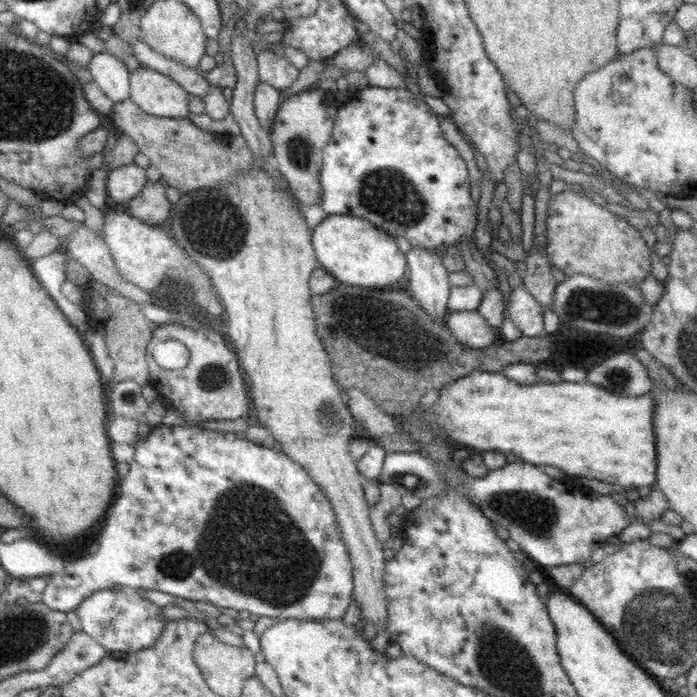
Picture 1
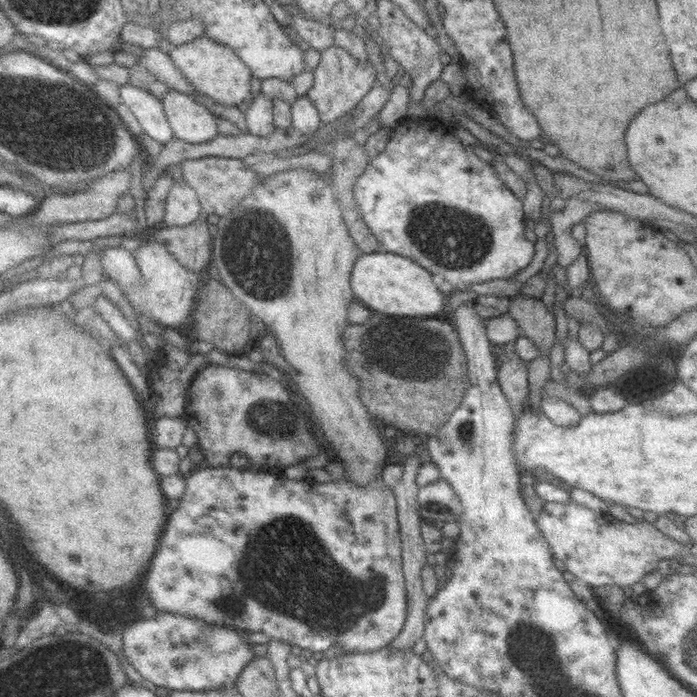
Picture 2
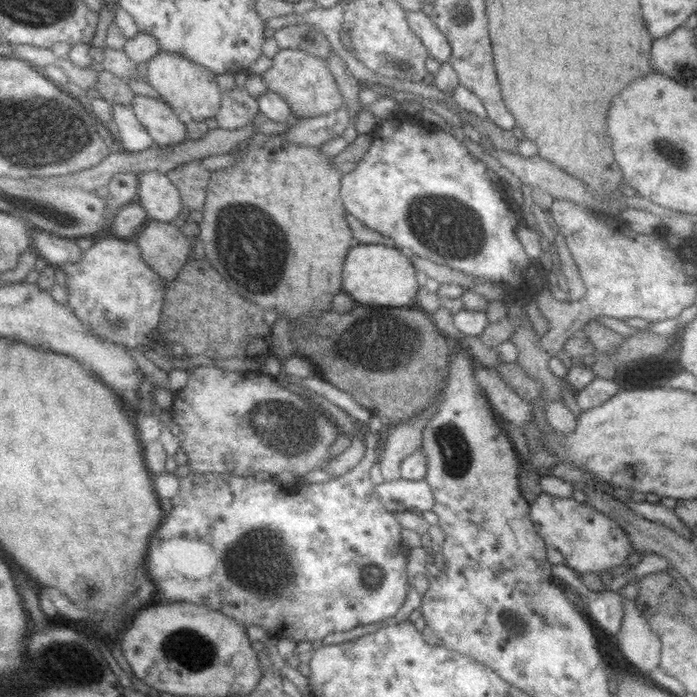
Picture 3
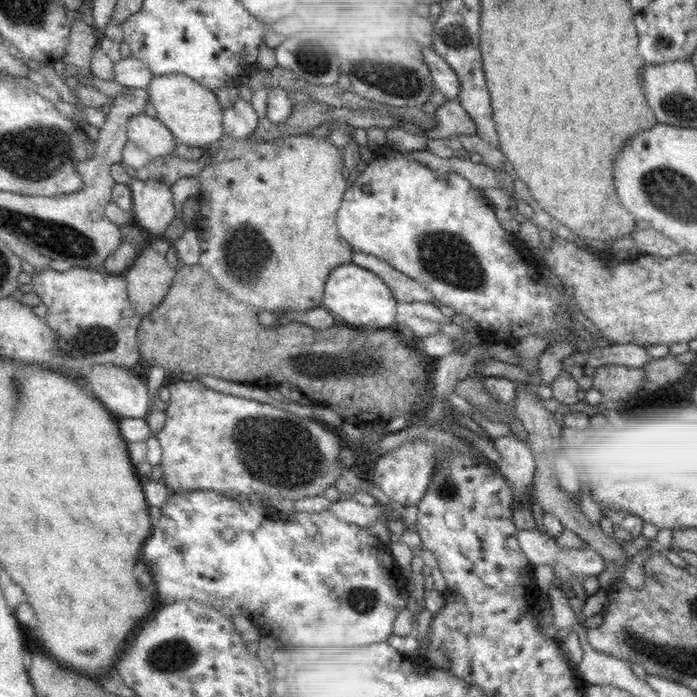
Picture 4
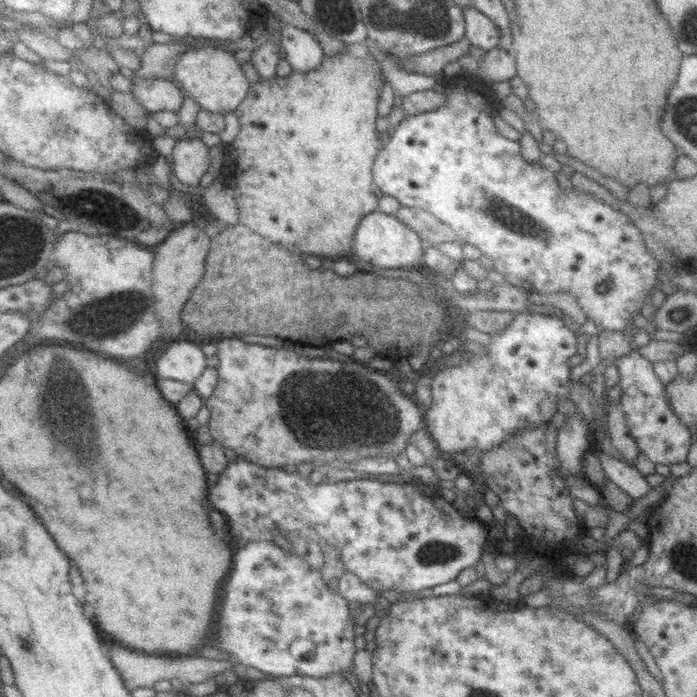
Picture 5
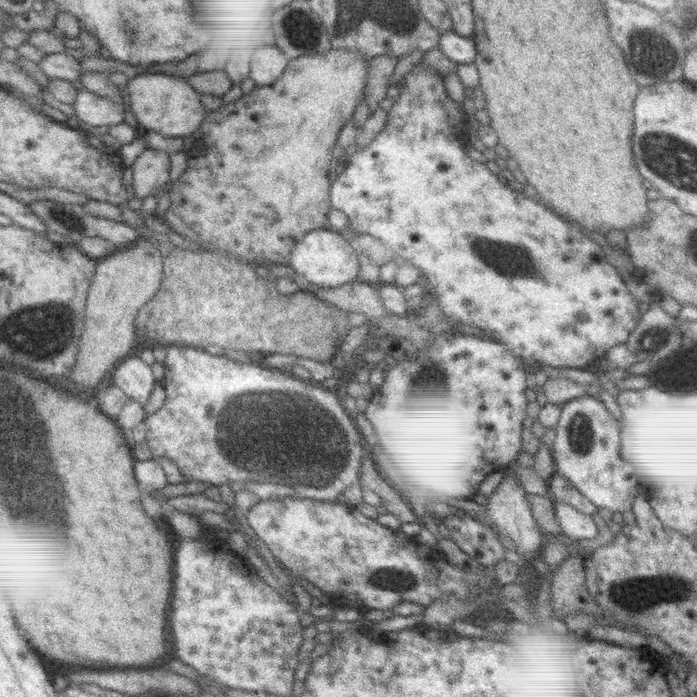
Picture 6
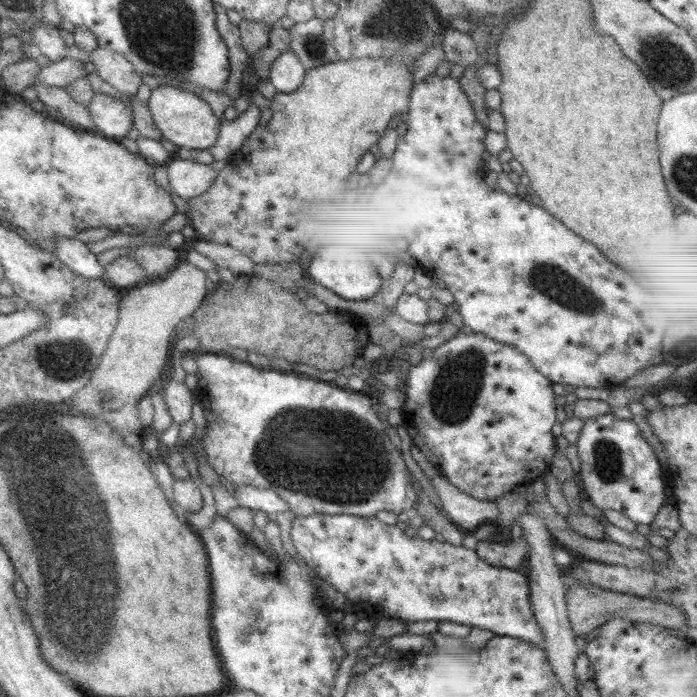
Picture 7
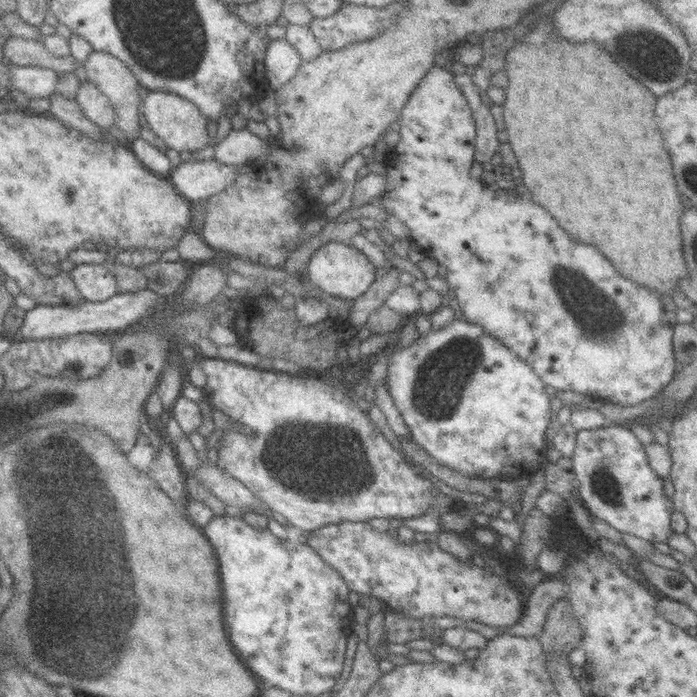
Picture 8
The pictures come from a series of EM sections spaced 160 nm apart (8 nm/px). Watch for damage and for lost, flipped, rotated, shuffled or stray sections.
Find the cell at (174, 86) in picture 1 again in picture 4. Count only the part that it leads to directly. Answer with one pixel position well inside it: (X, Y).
(152, 135)

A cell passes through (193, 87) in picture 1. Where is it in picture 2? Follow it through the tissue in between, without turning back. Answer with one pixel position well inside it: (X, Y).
(156, 62)

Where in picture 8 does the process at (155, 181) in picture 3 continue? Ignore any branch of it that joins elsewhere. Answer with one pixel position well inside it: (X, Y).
(195, 181)

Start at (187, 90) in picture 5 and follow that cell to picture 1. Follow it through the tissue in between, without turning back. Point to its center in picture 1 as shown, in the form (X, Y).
(168, 27)

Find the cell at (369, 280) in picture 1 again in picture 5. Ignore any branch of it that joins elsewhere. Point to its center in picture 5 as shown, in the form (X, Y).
(382, 240)

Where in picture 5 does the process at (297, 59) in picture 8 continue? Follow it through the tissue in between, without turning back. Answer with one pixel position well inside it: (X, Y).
(304, 53)

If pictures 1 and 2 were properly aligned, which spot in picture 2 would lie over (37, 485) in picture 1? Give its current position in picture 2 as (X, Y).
(78, 524)

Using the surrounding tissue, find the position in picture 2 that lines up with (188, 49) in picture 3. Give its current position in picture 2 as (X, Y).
(220, 46)

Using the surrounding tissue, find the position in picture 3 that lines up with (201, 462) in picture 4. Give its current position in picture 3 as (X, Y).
(219, 453)

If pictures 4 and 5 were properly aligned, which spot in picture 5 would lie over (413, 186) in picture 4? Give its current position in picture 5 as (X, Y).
(440, 129)

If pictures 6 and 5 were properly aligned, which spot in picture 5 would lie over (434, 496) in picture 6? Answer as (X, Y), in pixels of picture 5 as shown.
(498, 466)

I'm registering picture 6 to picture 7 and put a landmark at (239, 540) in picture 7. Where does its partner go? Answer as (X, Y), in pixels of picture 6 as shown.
(207, 524)

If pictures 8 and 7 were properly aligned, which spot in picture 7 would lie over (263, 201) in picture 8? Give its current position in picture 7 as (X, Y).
(265, 200)

